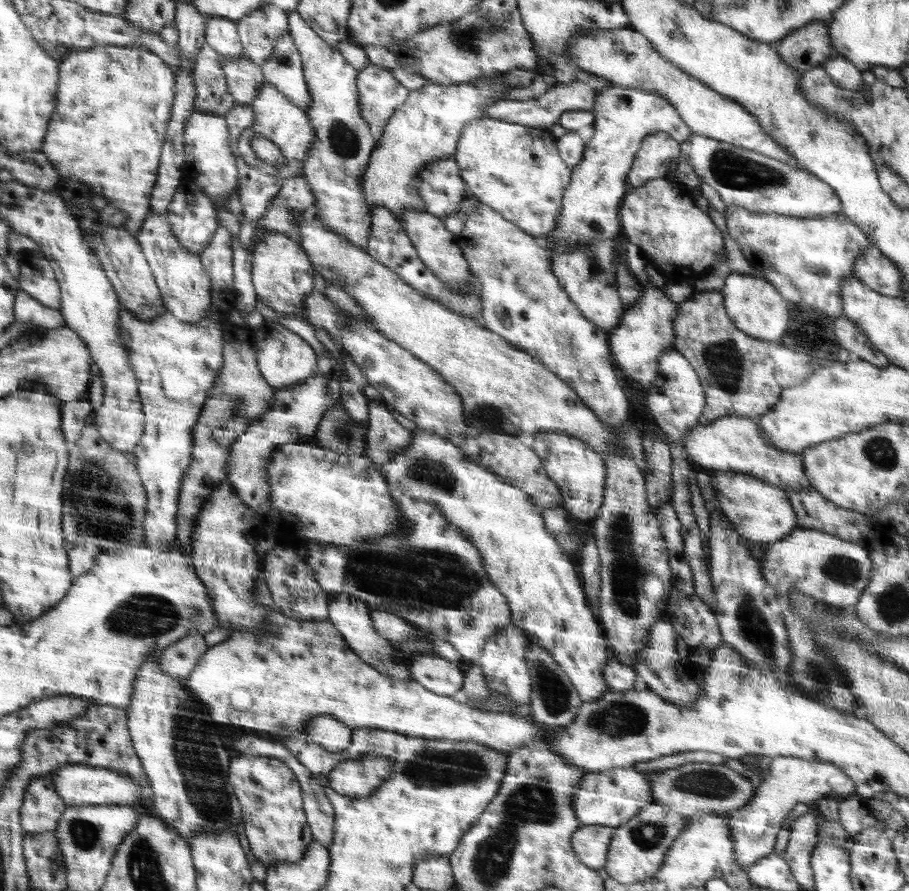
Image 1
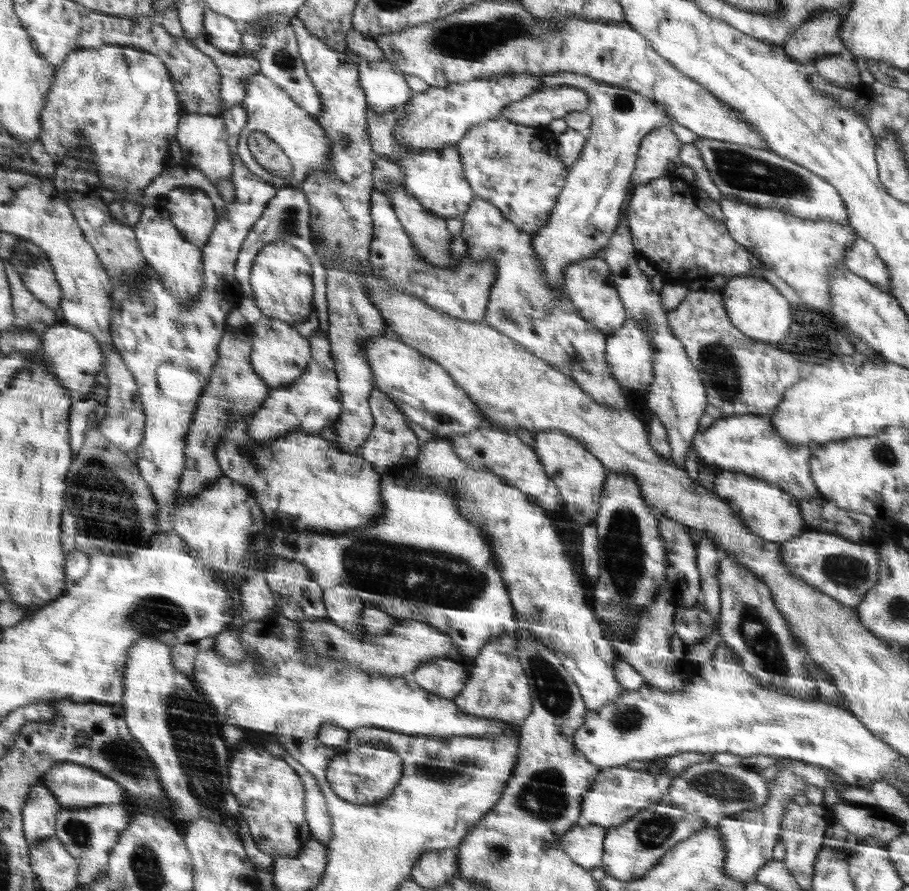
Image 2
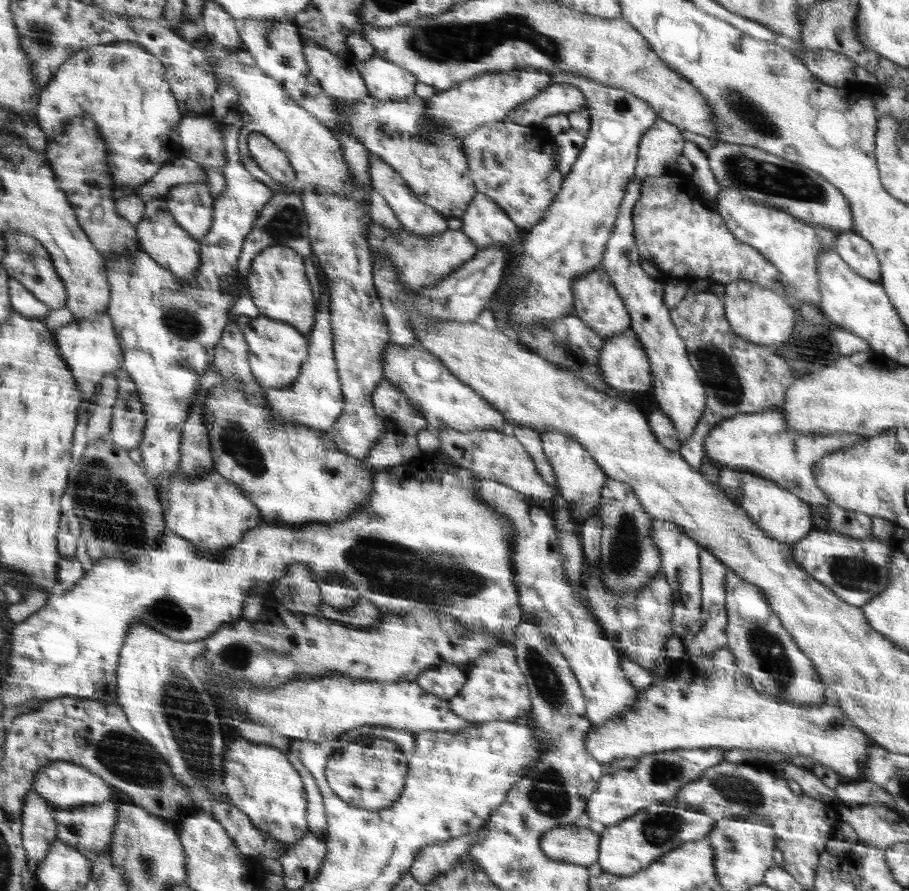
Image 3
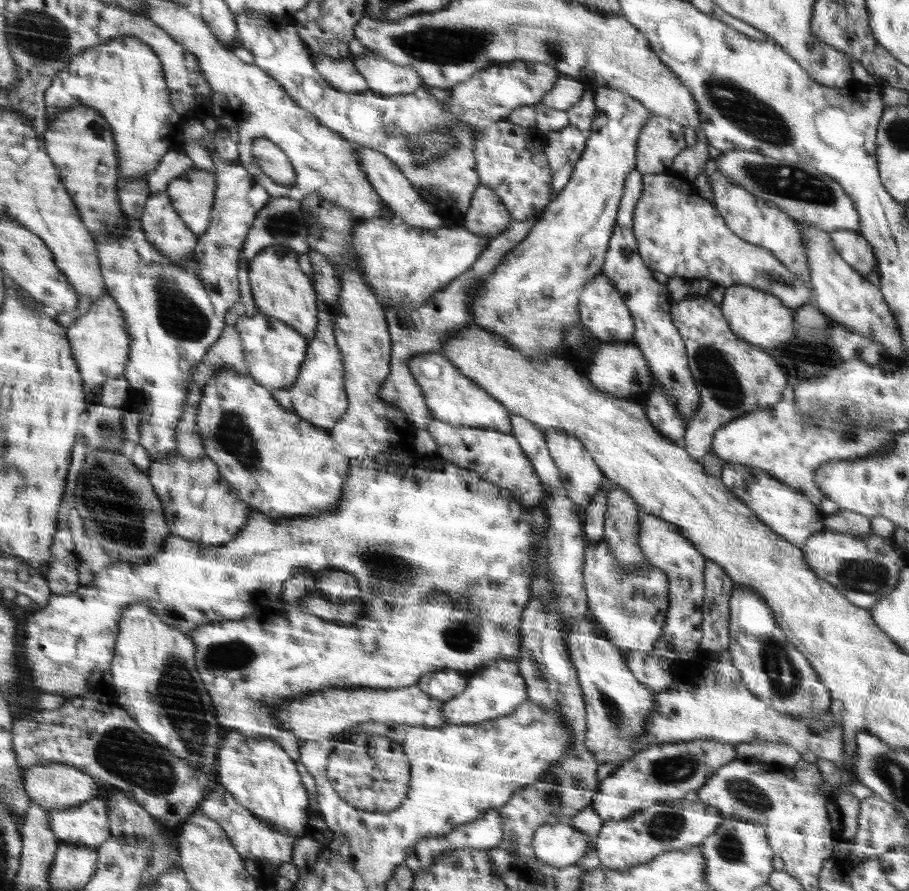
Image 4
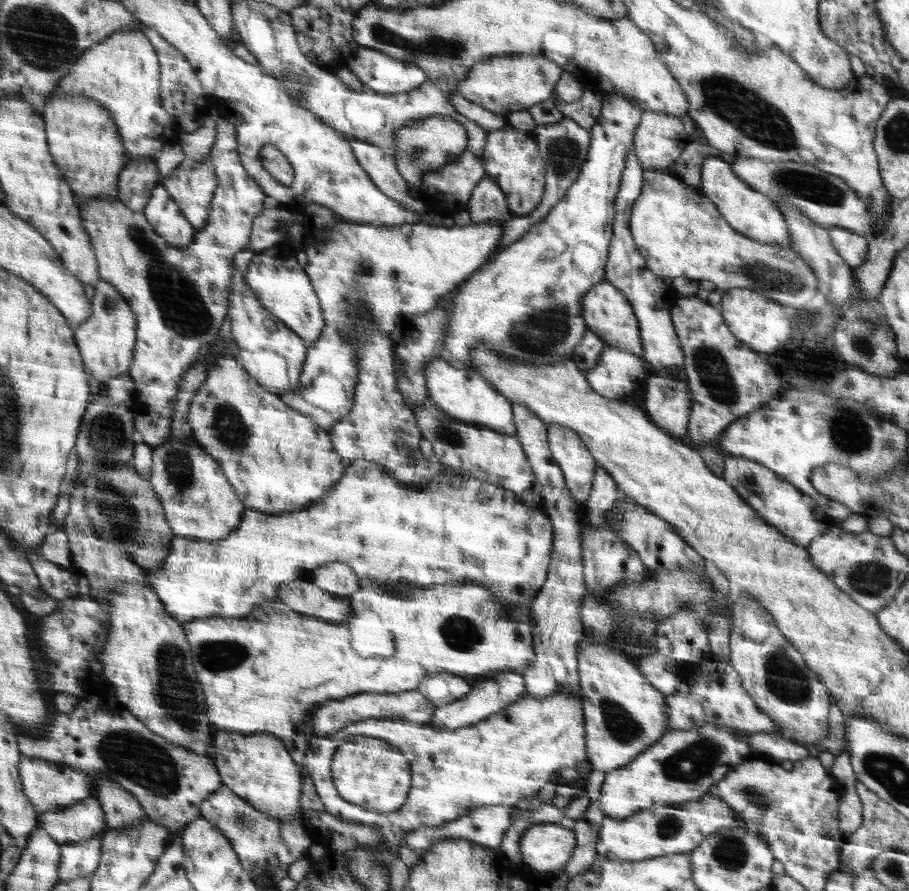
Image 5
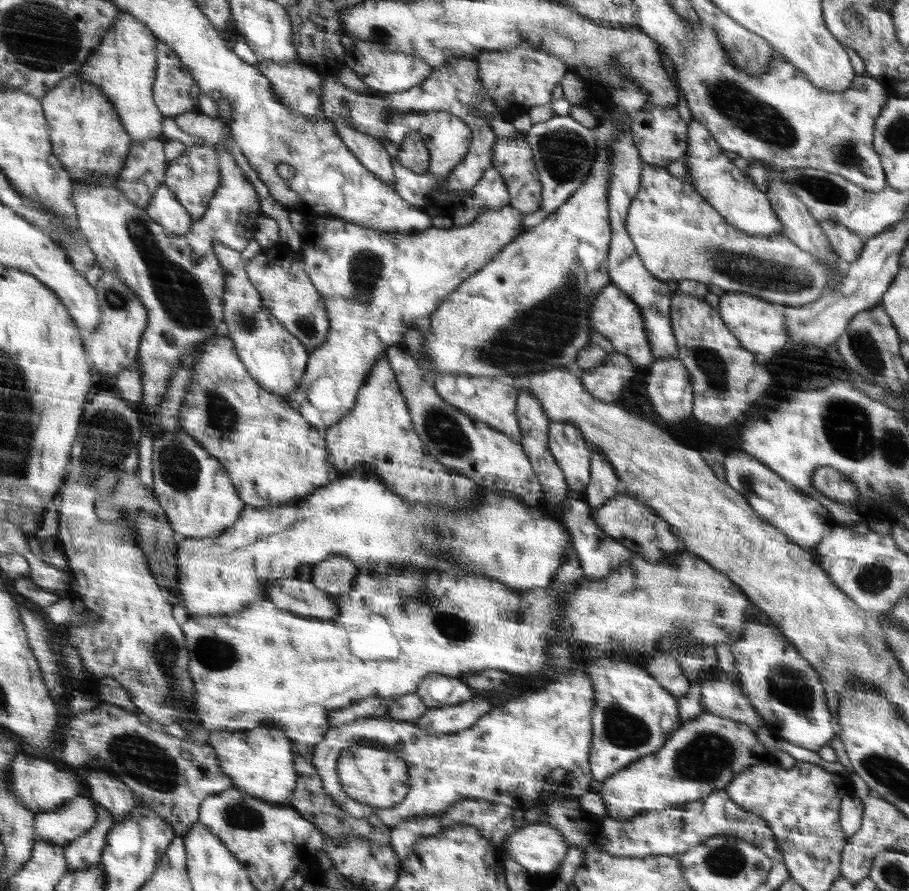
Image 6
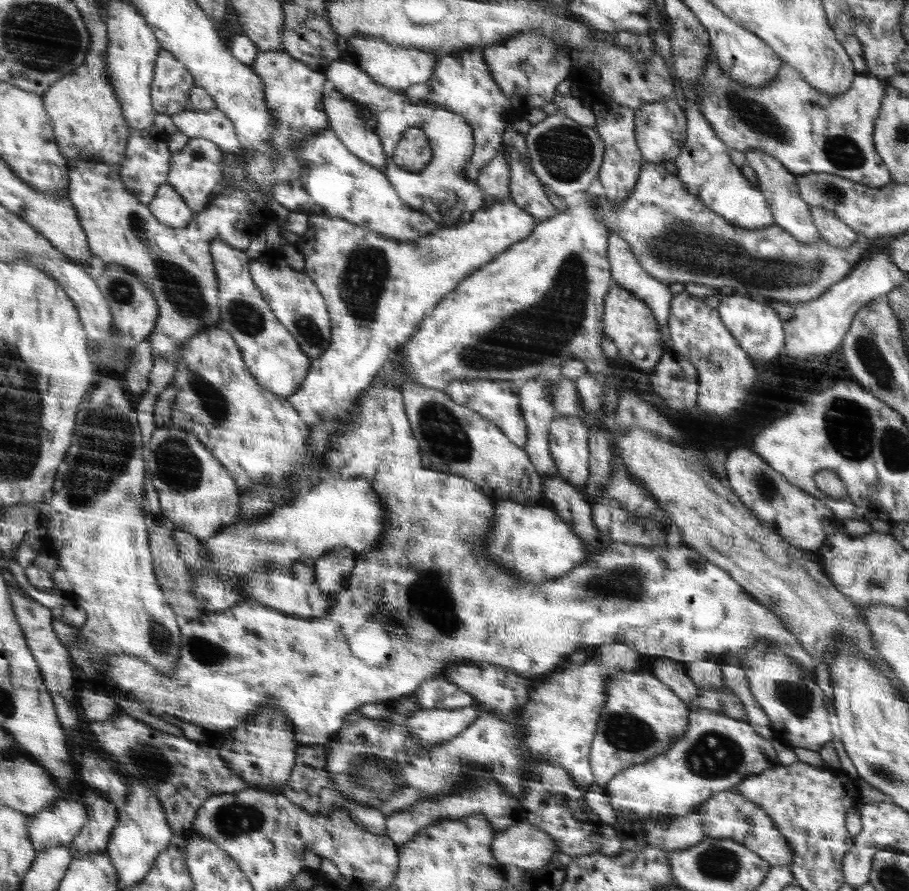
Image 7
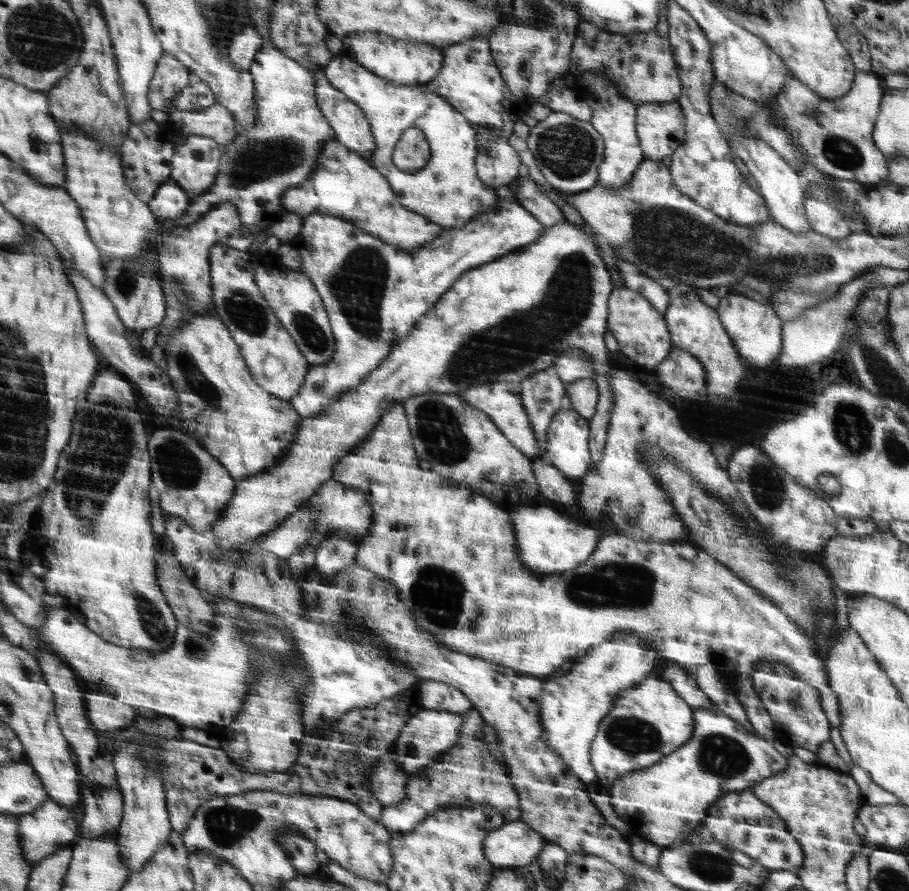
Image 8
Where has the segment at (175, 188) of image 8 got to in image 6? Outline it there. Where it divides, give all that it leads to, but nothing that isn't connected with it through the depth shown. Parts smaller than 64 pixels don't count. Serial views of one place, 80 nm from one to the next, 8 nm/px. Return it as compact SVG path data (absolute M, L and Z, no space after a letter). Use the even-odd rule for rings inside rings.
M164 184L156 189L146 210L152 219L160 223L160 226L178 236L187 234L191 230L191 225L194 224L194 219L176 199L175 193Z

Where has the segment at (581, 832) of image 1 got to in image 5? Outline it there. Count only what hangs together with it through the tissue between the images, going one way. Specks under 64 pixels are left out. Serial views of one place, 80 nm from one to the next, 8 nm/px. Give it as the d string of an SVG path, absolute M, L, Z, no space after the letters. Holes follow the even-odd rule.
M563 824L531 825L521 836L523 862L541 873L560 871L576 848L576 837Z

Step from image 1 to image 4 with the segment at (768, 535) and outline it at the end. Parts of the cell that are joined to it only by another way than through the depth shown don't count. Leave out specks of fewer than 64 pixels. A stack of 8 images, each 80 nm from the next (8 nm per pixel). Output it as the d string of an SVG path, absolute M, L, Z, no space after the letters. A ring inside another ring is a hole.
M725 462L720 479L724 486L736 495L736 498L751 507L766 526L787 539L787 542L802 547L814 533L825 530L823 512L815 506L815 503L812 503L806 495L788 486L787 483L775 479L765 470L736 462Z

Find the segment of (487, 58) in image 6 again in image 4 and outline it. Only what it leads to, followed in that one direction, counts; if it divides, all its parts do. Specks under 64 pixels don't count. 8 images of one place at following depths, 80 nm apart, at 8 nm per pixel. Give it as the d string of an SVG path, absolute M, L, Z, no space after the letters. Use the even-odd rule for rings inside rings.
M516 61L506 65L492 65L472 76L472 79L454 86L450 91L450 98L444 101L444 107L450 113L459 115L464 125L476 129L480 120L495 123L506 120L521 106L540 104L559 81L559 76L560 72L555 67L540 62Z

